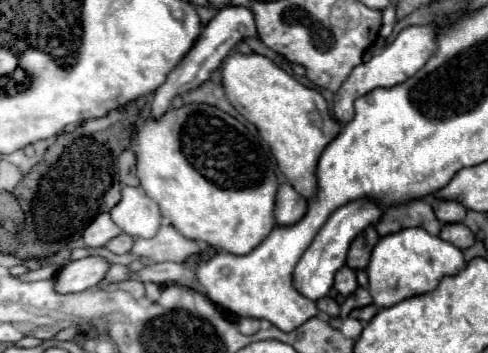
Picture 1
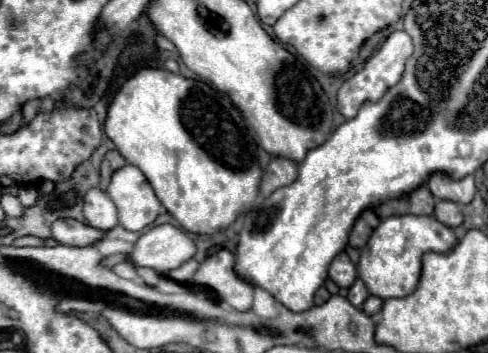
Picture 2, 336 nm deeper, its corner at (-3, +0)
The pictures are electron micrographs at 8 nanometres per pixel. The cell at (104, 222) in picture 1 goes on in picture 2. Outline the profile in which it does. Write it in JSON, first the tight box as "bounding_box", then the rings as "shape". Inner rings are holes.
{"bounding_box":[84,188,120,230],"shape":[[[92,188],[84,196],[84,216],[90,226],[98,230],[112,230],[114,226],[120,224],[120,214],[116,212],[116,206],[112,204],[110,196],[98,188]]]}

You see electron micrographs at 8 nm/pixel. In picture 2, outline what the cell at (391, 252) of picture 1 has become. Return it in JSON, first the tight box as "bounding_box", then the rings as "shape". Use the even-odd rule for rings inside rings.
{"bounding_box":[358,216,458,298],"shape":[[[390,216],[374,228],[368,244],[360,250],[358,276],[370,294],[386,298],[402,298],[416,290],[422,272],[422,256],[426,252],[448,252],[458,244],[454,230],[430,216]]]}

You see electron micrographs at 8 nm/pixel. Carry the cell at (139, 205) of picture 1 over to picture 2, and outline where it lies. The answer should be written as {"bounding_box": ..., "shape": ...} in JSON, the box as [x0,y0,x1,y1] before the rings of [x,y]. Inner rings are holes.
{"bounding_box":[108,164,162,230],"shape":[[[128,164],[114,172],[108,196],[116,204],[120,224],[126,230],[142,230],[162,214],[160,200],[136,166]]]}

